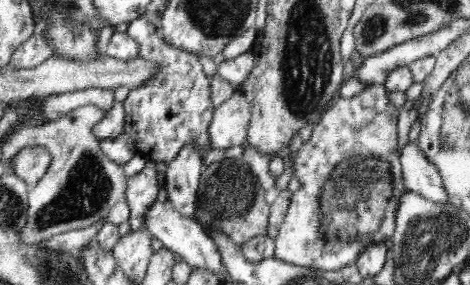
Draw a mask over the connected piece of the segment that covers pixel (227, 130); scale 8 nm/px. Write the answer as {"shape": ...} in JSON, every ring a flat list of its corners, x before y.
{"shape":[[240,89,216,108,208,134,211,149,227,150,244,145,251,121,251,106]]}

